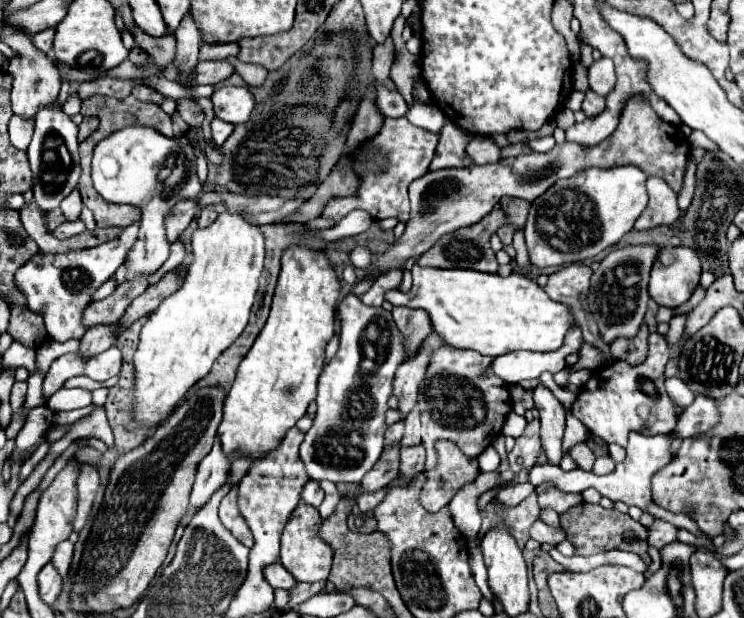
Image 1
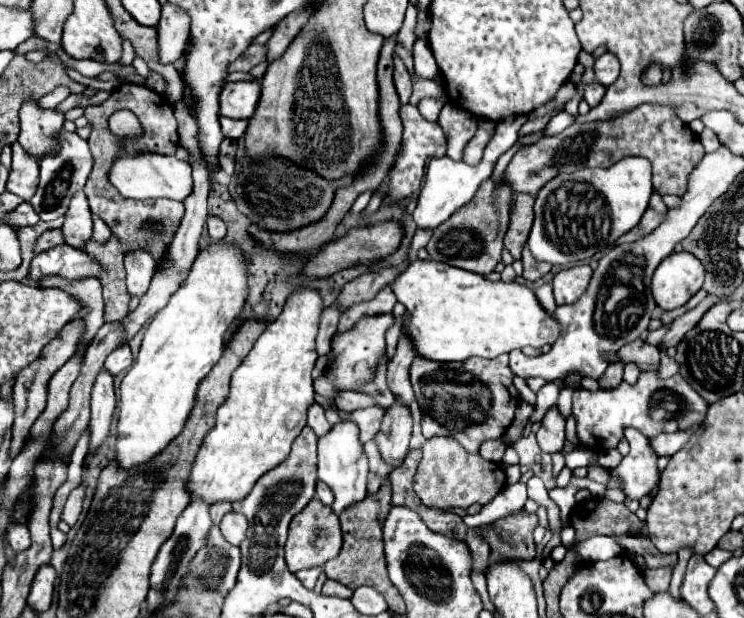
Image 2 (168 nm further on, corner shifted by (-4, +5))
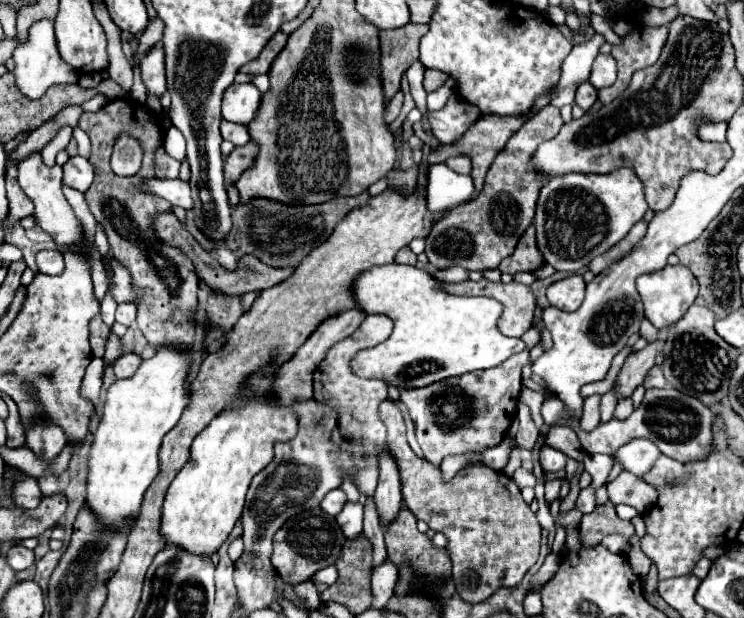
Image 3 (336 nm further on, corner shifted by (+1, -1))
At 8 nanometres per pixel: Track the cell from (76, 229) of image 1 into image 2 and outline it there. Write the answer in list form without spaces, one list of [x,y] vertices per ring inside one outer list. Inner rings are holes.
[[[47,229],[39,241],[37,241],[37,247],[35,247],[35,253],[41,253],[41,251],[47,251],[51,247],[57,247],[57,245],[63,245],[63,233],[61,229]]]

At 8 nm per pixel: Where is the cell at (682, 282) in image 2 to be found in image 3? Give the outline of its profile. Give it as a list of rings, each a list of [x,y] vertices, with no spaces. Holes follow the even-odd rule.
[[[666,265],[664,269],[660,269],[656,273],[642,275],[638,279],[638,293],[644,303],[646,319],[654,327],[664,329],[664,327],[670,327],[672,323],[676,323],[684,315],[684,311],[688,311],[688,307],[694,303],[694,299],[698,295],[698,283],[696,283],[696,277],[692,275],[692,271],[688,271],[686,267]]]

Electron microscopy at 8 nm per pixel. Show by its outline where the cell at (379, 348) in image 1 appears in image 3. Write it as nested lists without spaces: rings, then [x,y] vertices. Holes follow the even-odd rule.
[[[348,501],[344,505],[344,511],[336,515],[336,521],[342,527],[346,539],[358,539],[362,535],[362,505]]]

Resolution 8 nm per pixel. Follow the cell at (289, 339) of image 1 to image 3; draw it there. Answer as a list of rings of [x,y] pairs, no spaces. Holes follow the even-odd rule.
[[[278,369],[272,373],[264,373],[264,375],[254,375],[250,379],[250,389],[252,389],[254,397],[244,407],[232,407],[228,411],[222,411],[194,439],[192,451],[190,451],[190,461],[188,461],[188,465],[184,465],[184,469],[172,481],[166,501],[164,501],[160,535],[164,537],[166,545],[176,545],[198,557],[212,557],[214,553],[218,553],[222,543],[228,539],[236,521],[242,515],[244,499],[246,499],[252,477],[256,473],[260,473],[274,459],[274,443],[288,441],[296,435],[298,423],[296,423],[296,415],[292,415],[294,405],[280,407],[270,397],[270,385],[272,385],[276,373],[278,373]]]

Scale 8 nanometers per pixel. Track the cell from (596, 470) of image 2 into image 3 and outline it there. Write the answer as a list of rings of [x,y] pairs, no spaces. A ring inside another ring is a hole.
[[[622,471],[616,481],[608,483],[606,489],[608,489],[610,499],[616,505],[618,503],[632,505],[640,513],[646,513],[652,505],[656,505],[656,499],[658,499],[658,489],[656,487],[644,483],[644,479],[640,479],[640,477],[628,475],[626,471]]]

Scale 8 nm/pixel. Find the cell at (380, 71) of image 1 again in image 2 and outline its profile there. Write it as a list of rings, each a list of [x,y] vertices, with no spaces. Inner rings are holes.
[[[397,53],[393,55],[393,63],[395,63],[395,71],[393,71],[393,81],[395,81],[395,89],[397,89],[397,95],[401,99],[401,103],[409,103],[409,97],[411,97],[411,77],[403,65],[403,61],[397,57]]]

